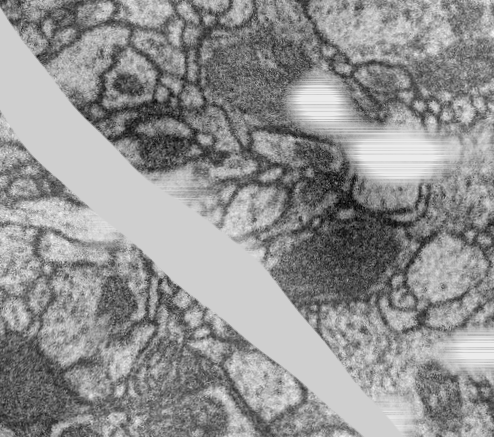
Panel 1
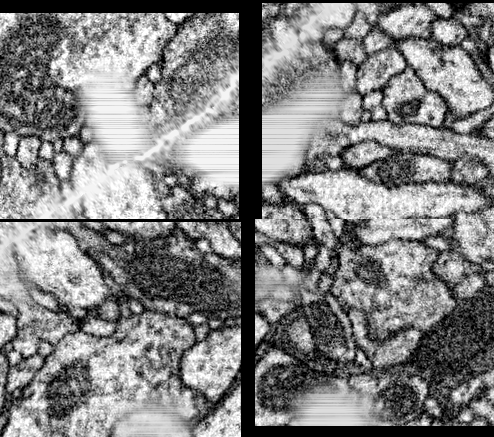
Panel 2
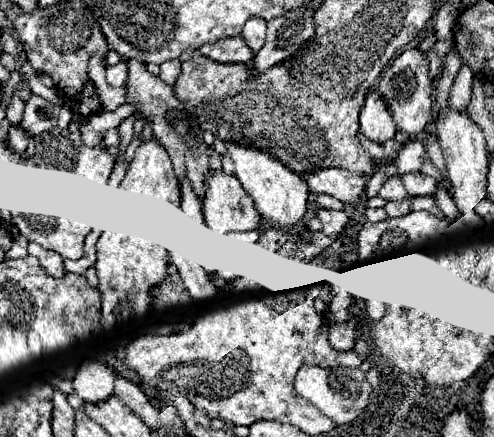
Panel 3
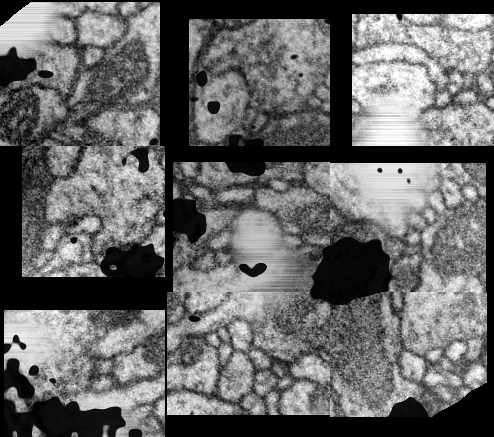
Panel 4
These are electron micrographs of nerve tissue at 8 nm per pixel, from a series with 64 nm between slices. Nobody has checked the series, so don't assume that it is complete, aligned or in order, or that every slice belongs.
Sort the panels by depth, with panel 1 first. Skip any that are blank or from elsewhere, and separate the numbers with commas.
1, 2, 4, 3

